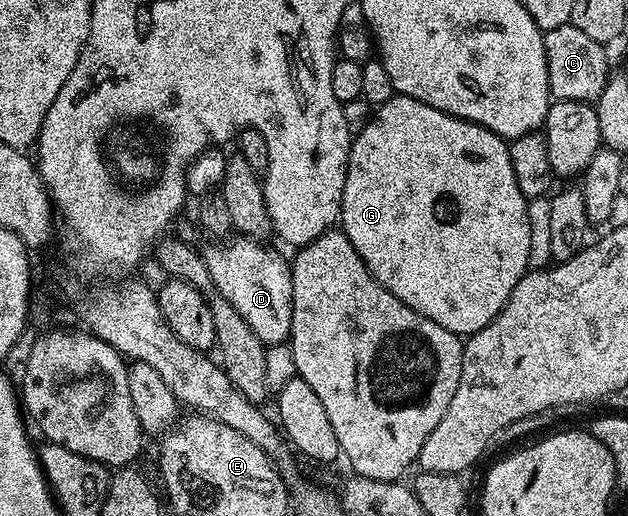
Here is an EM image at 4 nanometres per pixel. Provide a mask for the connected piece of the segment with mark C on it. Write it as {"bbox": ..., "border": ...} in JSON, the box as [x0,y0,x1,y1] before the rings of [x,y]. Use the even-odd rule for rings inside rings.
{"bbox":[544,22,611,104],"border":[[[570,22],[559,25],[559,29],[544,32],[544,37],[550,96],[554,100],[573,99],[575,102],[590,104],[596,101],[599,93],[603,93],[603,85],[611,74],[603,44],[591,41],[587,33],[575,29]]]}

